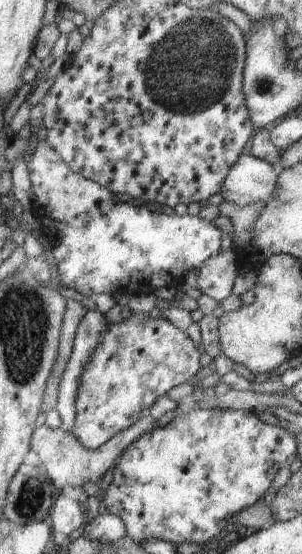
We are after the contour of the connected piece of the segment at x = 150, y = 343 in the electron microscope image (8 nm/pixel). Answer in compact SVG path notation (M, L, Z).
M127 312L127 318L123 320L122 323L114 324L108 329L108 333L106 333L104 339L102 339L100 349L94 353L92 361L90 361L88 367L86 367L86 375L82 377L82 387L80 387L80 391L78 391L78 419L73 432L76 433L80 441L84 443L88 449L100 449L100 447L112 441L116 435L120 435L120 433L126 431L126 429L130 429L133 425L136 425L136 422L142 417L142 411L148 409L148 407L152 407L152 405L154 405L160 397L164 397L166 393L170 393L172 387L182 385L182 383L189 383L190 379L192 379L192 377L198 373L198 369L200 369L198 357L200 357L200 355L198 355L196 347L192 345L192 341L188 339L187 334L184 333L183 330L176 329L176 326L172 325L172 321L168 321L168 319L164 318L152 319L148 313Z

